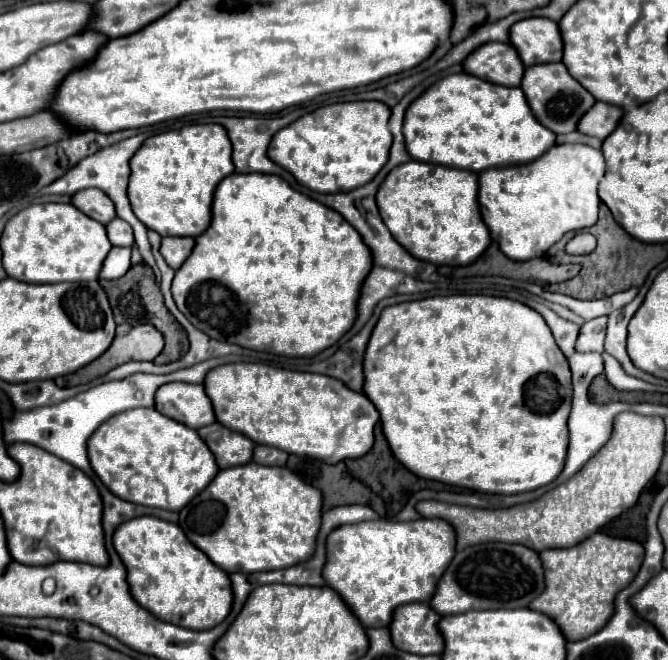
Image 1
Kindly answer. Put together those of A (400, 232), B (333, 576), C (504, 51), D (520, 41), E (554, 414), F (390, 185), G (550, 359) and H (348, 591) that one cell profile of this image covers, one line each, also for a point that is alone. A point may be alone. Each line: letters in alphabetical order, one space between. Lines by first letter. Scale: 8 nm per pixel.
A F
B H
C
D
E G

